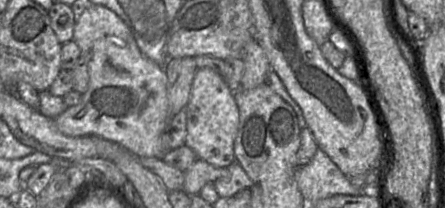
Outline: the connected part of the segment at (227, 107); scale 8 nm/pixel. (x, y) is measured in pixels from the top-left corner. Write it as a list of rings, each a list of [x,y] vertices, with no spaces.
[[[198,68],[192,82],[190,97],[185,107],[187,122],[184,145],[192,149],[198,159],[217,167],[227,167],[235,162],[234,141],[239,124],[239,110],[234,98],[234,91],[228,87],[223,77],[214,70]]]

